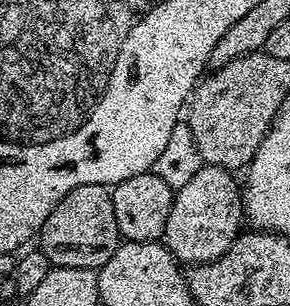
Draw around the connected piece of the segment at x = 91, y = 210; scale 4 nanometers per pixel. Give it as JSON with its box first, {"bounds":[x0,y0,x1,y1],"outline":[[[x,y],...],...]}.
{"bounds":[38,184,122,270],"outline":[[[103,184],[78,186],[50,210],[50,218],[38,233],[39,251],[58,268],[90,268],[98,270],[110,262],[110,254],[118,250],[122,237],[118,230],[118,218],[114,218],[114,202],[111,191]]]}

